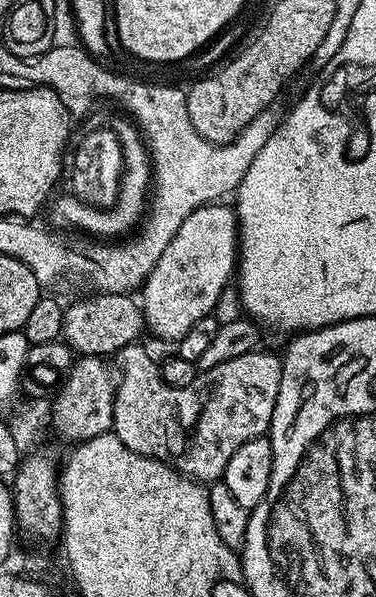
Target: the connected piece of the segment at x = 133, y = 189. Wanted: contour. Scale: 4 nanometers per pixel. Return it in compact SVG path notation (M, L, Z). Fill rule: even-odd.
M95 134L95 136L89 136L85 140L85 146L89 146L93 152L95 152L95 144L101 144L99 156L105 156L105 158L99 158L99 164L101 164L101 172L107 172L103 176L111 180L113 206L105 214L105 212L95 212L95 210L83 208L71 198L59 198L54 195L51 200L53 216L61 224L70 224L73 228L82 228L85 232L94 232L97 235L94 237L97 238L121 238L132 233L138 227L139 221L147 208L147 193L150 191L151 182L119 182L121 180L119 178L121 156L119 156L119 148L117 148L113 136L111 134ZM111 156L113 156L113 160L111 160Z

